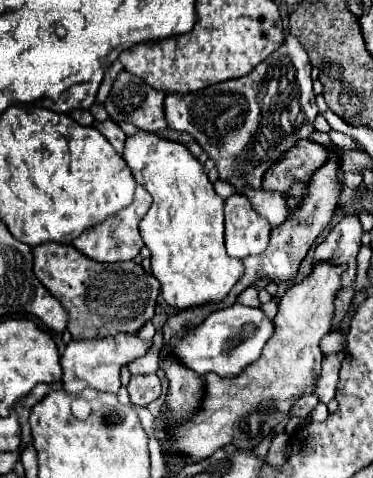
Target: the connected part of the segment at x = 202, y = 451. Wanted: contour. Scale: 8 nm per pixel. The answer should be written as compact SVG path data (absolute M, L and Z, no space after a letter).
M318 261L304 281L288 287L278 305L276 329L264 345L260 359L234 377L206 375L208 397L204 397L204 409L200 409L196 421L188 421L188 425L176 433L178 437L172 437L172 433L164 429L164 415L160 413L154 419L154 433L162 451L172 453L172 449L180 449L180 453L186 453L192 461L202 461L220 447L256 447L266 435L272 435L274 429L290 417L292 405L302 395L310 395L316 389L320 361L324 357L320 339L330 333L344 271L346 265Z

